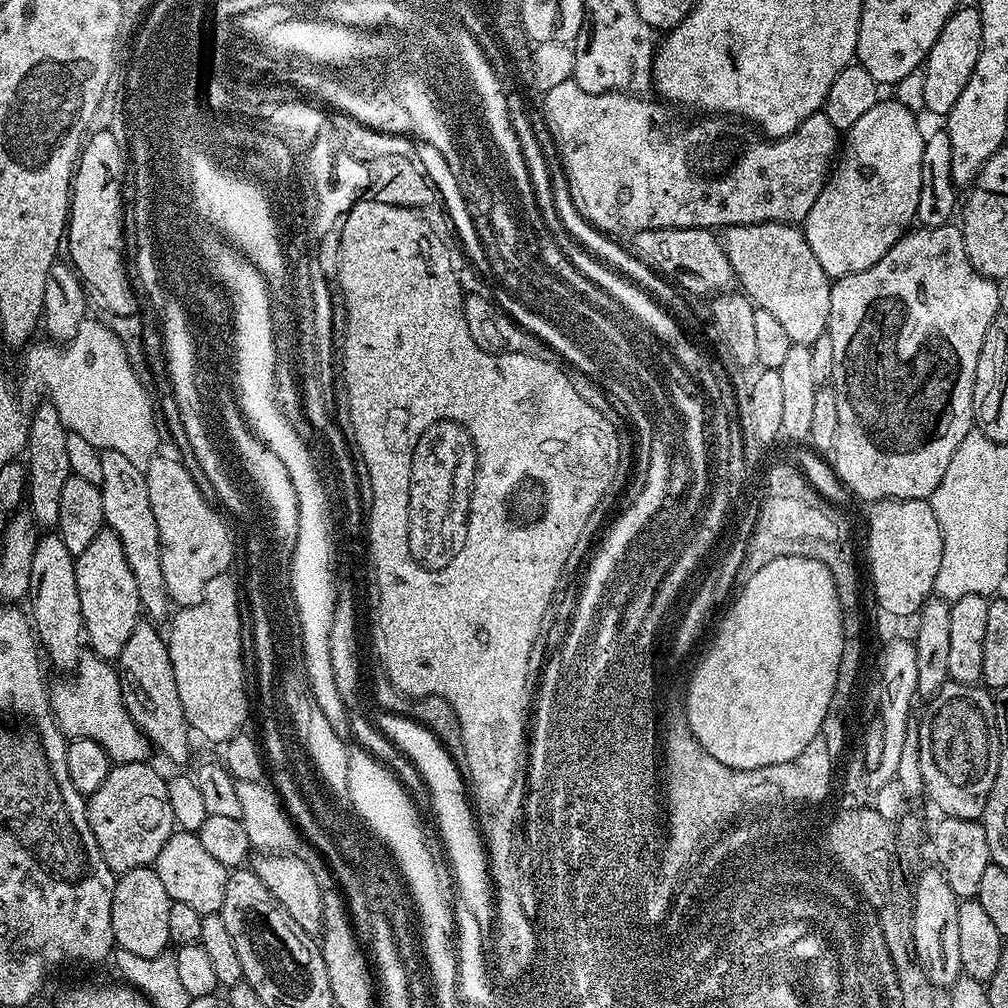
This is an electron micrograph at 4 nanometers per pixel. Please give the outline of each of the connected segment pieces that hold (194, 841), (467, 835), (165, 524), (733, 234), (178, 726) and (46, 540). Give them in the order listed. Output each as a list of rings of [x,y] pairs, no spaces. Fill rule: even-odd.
[[[173,831],[172,836],[166,838],[166,846],[162,846],[162,854],[158,854],[154,867],[158,878],[162,878],[162,886],[166,886],[166,894],[170,894],[172,902],[182,902],[185,906],[191,906],[193,910],[198,910],[200,916],[209,916],[211,912],[219,912],[226,898],[229,869],[224,868],[222,862],[217,862],[206,851],[197,833]]]
[[[377,711],[374,716],[376,728],[395,744],[402,755],[408,757],[416,767],[431,796],[430,809],[436,815],[436,824],[440,827],[440,836],[444,839],[444,848],[448,851],[448,864],[451,879],[454,881],[458,896],[465,899],[472,910],[471,919],[480,928],[488,924],[494,915],[488,912],[488,880],[484,880],[484,856],[480,856],[480,844],[476,836],[477,821],[474,819],[474,808],[470,803],[470,796],[464,793],[466,780],[461,769],[450,758],[450,754],[418,722],[408,716],[399,716],[397,712]],[[469,800],[469,805],[468,805]],[[452,867],[452,872],[451,868]]]
[[[157,454],[144,468],[150,510],[158,522],[162,578],[166,582],[168,599],[185,608],[202,602],[202,590],[210,578],[228,572],[232,563],[232,534],[220,522],[219,511],[208,505],[202,489],[196,485],[192,472],[180,460]]]
[[[769,220],[765,224],[734,224],[723,229],[722,243],[735,283],[755,307],[767,310],[786,329],[786,334],[790,334],[793,344],[810,346],[819,336],[827,333],[832,284],[822,266],[818,266],[814,250],[810,250],[803,231],[797,225],[775,224]]]
[[[141,622],[134,626],[130,638],[126,638],[126,646],[122,646],[118,661],[120,689],[130,718],[134,718],[138,730],[142,730],[153,749],[161,752],[172,764],[184,764],[193,737],[182,710],[182,701],[178,699],[178,682],[174,682],[167,639],[156,628],[159,627],[155,623]]]
[[[44,534],[37,539],[26,600],[32,603],[30,619],[47,663],[52,663],[60,674],[75,673],[80,667],[82,637],[85,635],[84,619],[78,602],[76,557],[66,550],[66,542],[62,542],[59,534]]]

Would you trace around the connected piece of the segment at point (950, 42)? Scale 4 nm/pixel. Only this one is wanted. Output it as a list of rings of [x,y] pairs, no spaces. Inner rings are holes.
[[[961,6],[942,26],[942,34],[938,34],[938,42],[930,50],[922,67],[926,74],[925,109],[940,118],[947,117],[948,111],[958,102],[958,94],[962,94],[962,86],[970,82],[970,74],[974,74],[974,66],[978,62],[978,54],[982,50],[982,18],[979,7]]]

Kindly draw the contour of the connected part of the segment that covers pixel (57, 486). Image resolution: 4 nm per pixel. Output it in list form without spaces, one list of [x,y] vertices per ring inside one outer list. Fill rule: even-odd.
[[[43,402],[36,408],[28,425],[28,447],[26,449],[26,467],[28,469],[27,511],[31,512],[37,529],[52,530],[58,522],[58,505],[62,499],[62,486],[66,478],[72,475],[70,457],[66,451],[66,438],[69,431],[64,427],[62,418],[51,402]]]

